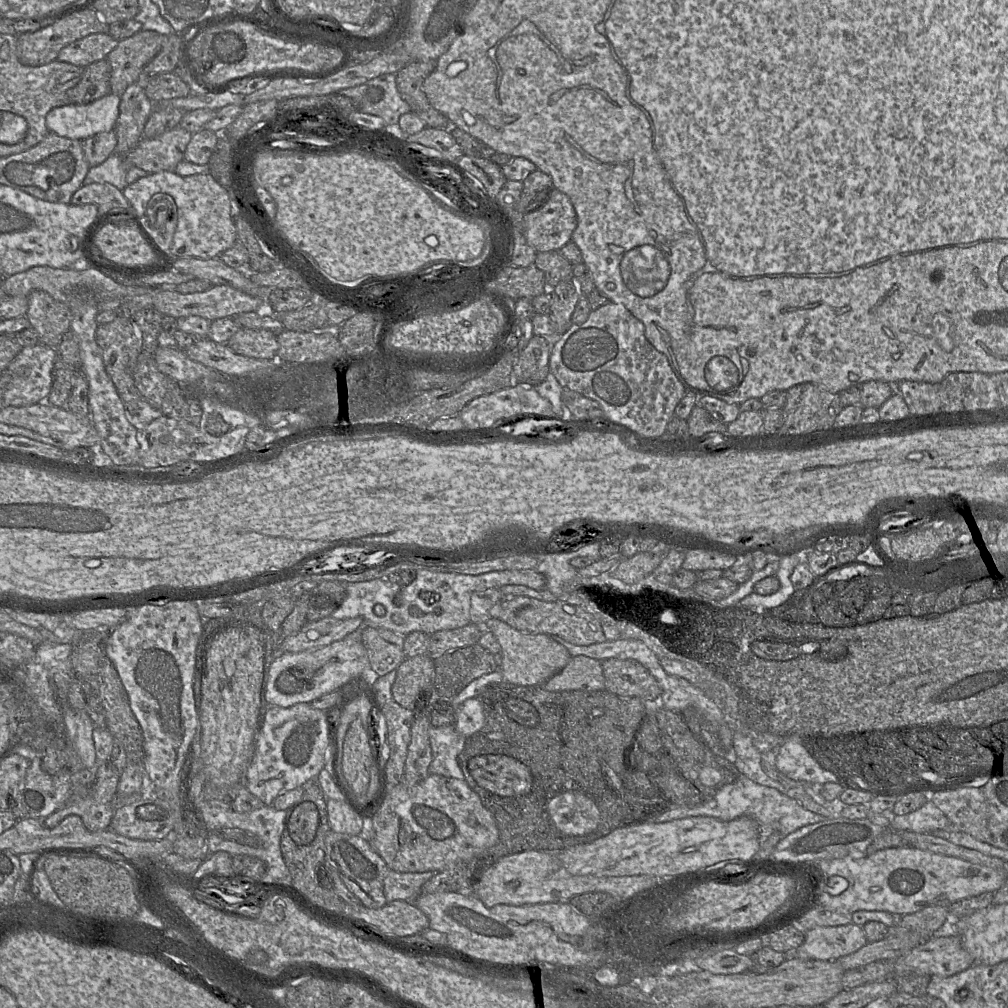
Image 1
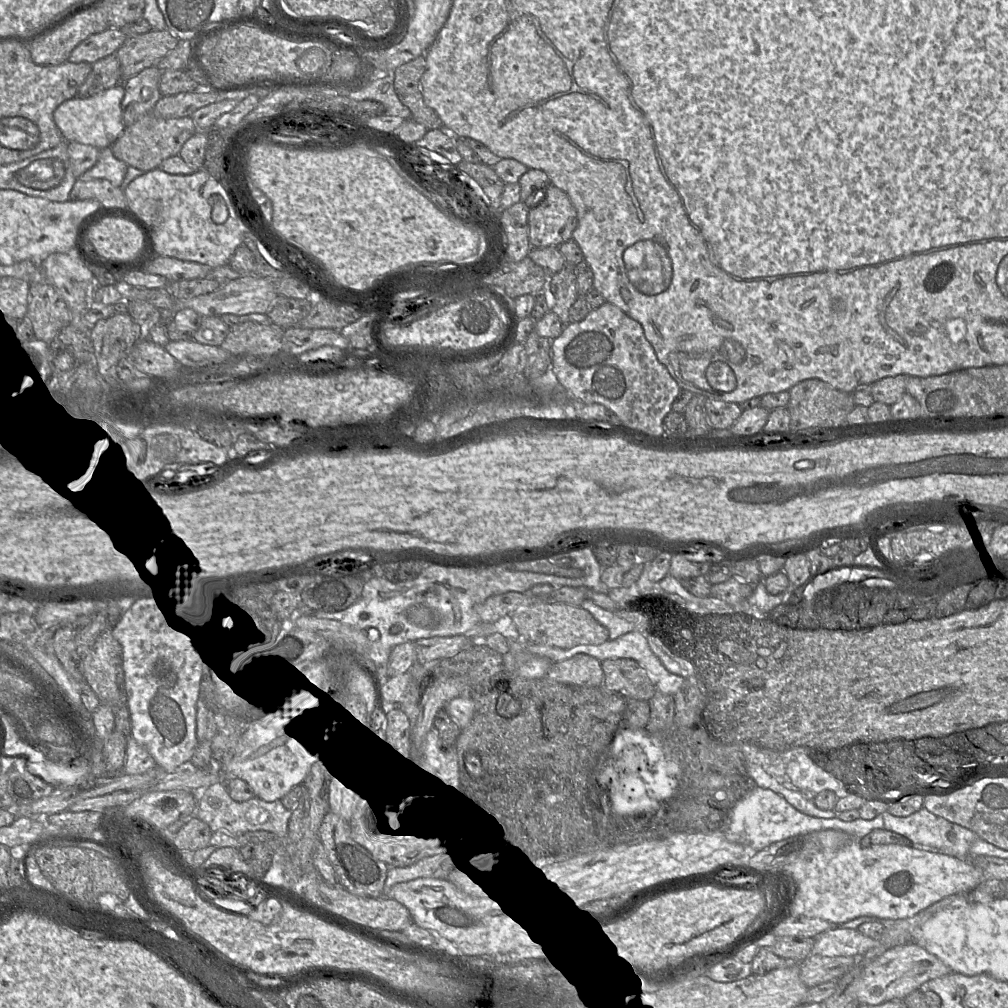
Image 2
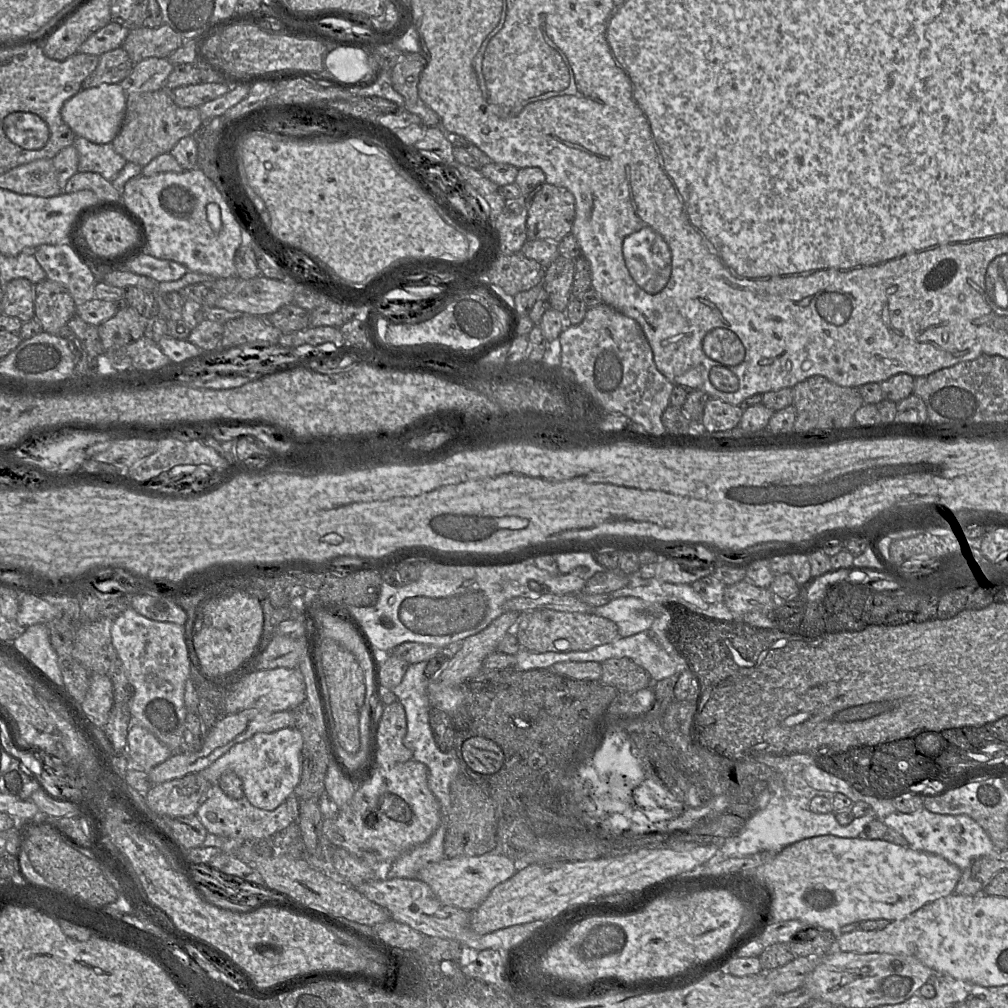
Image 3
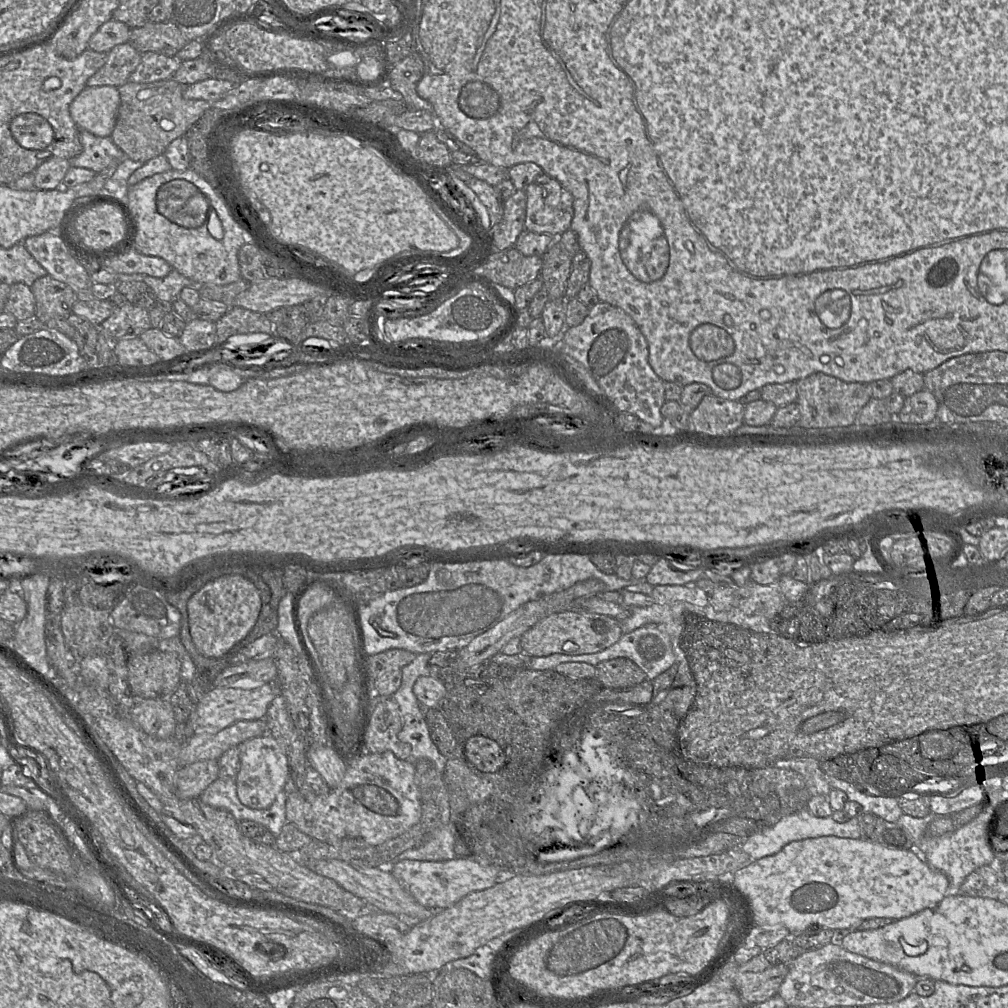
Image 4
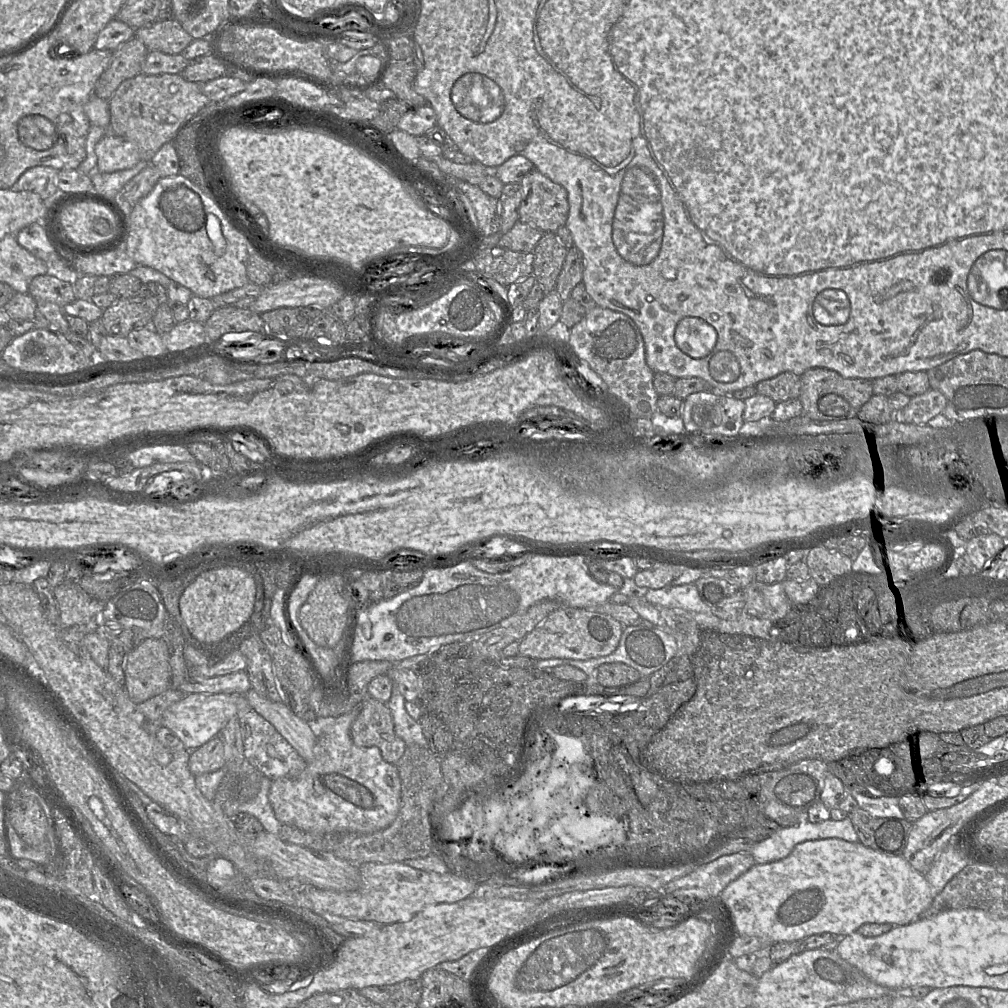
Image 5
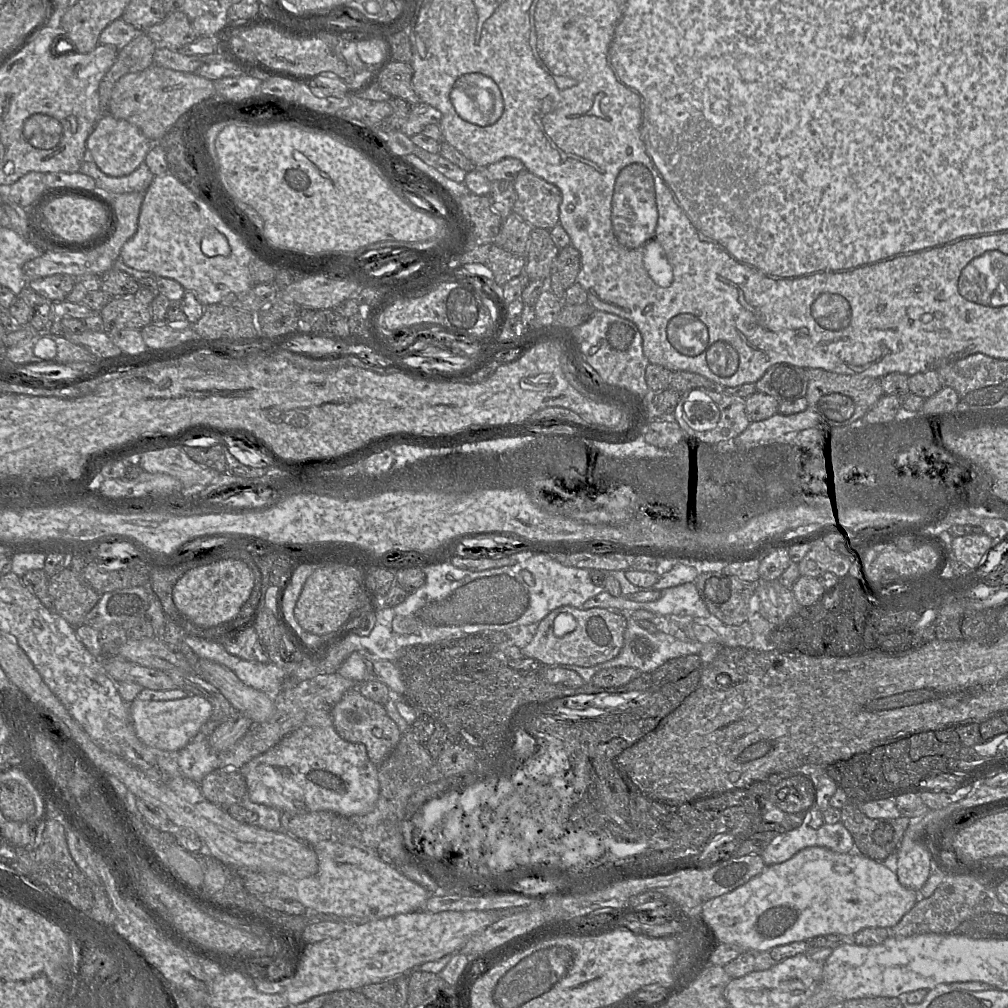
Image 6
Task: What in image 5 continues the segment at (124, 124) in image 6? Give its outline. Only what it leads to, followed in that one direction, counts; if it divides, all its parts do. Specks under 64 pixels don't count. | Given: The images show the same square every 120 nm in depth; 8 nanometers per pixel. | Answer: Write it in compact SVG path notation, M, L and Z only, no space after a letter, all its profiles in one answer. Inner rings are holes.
M111 132L96 144L95 153L96 170L102 173L130 169L141 161L138 147L134 143Z

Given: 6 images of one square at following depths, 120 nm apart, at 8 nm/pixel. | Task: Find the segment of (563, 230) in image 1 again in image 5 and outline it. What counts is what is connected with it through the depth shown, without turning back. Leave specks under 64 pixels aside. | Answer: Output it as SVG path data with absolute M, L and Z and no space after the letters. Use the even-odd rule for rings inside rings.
M533 169L521 182L519 221L542 232L556 232L568 217L568 196L559 184Z

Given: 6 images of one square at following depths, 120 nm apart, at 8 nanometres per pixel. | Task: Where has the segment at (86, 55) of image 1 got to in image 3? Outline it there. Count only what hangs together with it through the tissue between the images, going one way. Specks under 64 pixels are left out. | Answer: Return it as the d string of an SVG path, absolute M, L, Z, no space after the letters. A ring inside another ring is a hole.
M111 21L106 26L89 36L80 46L79 53L101 56L122 46L128 28Z

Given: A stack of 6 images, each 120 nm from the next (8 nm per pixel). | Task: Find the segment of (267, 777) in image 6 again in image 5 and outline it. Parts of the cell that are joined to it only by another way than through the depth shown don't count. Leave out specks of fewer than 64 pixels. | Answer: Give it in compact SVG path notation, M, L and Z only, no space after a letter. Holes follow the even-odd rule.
M359 706L345 715L340 715L316 737L312 760L306 761L306 768L298 777L272 781L268 799L276 819L282 825L290 825L316 835L331 832L370 834L387 828L396 819L401 796L397 768L383 760L377 747L360 748L353 744L350 729L358 712Z

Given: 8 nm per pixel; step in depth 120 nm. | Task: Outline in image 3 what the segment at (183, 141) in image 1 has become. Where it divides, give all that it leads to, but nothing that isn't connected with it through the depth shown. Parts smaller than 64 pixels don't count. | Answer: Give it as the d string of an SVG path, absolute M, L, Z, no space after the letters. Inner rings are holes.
M165 86L156 91L126 95L126 114L118 135L112 141L115 151L128 162L142 167L173 147L184 137L191 136L202 125L198 108L182 108L171 98Z

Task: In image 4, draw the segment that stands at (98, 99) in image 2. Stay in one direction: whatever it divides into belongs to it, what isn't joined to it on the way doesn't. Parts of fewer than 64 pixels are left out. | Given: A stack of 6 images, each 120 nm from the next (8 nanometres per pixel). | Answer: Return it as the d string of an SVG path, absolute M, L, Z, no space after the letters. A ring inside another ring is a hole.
M86 86L70 104L70 115L81 130L110 137L118 117L120 95L117 87Z

